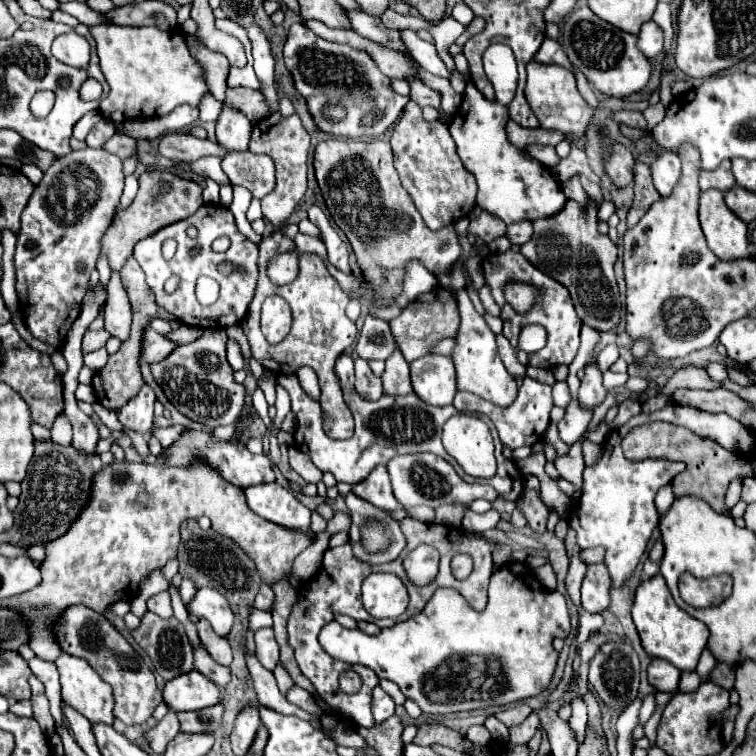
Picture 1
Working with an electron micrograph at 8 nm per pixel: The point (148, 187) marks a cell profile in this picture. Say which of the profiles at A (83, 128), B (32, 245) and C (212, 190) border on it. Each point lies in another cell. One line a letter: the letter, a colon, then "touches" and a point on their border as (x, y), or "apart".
A: apart
B: touches (104, 232)
C: touches (202, 194)

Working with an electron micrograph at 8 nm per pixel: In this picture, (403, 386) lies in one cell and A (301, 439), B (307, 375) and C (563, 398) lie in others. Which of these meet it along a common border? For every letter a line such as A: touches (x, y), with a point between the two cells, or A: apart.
A: touches (397, 395)
B: apart
C: apart

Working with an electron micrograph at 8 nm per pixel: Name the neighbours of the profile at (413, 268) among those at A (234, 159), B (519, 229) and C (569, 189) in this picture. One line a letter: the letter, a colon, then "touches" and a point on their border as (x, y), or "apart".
A: apart
B: apart
C: apart

